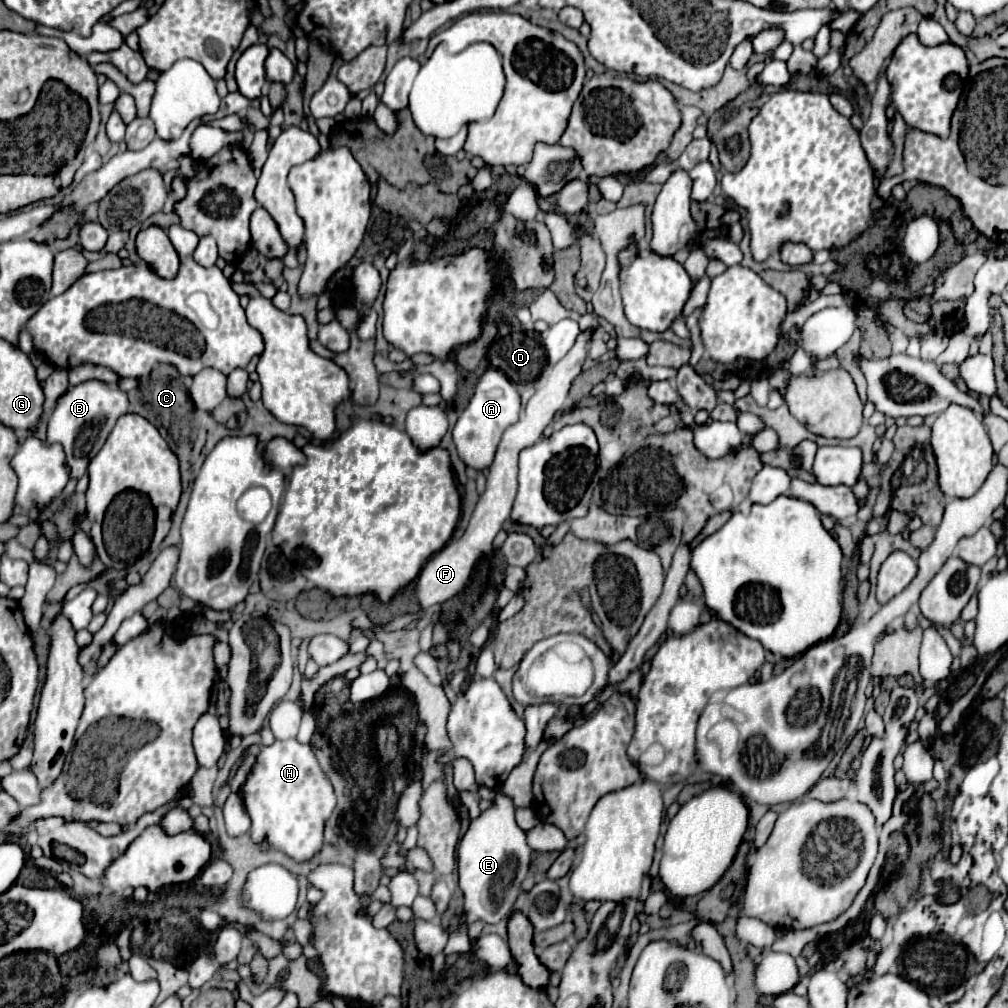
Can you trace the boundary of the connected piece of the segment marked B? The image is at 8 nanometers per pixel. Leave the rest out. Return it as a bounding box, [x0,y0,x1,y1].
[47,379,129,479]

